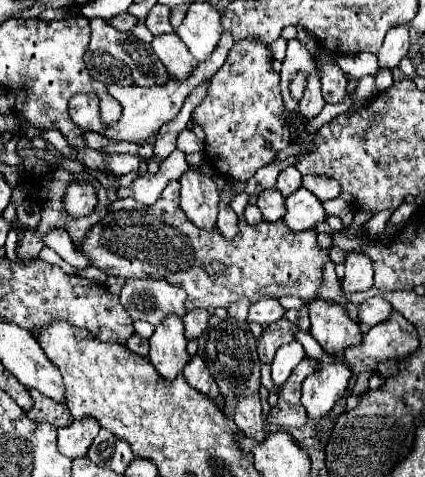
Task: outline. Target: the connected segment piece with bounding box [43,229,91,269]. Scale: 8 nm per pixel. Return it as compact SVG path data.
M53 229L51 233L45 233L43 243L45 243L45 247L51 247L63 261L67 261L69 265L73 265L75 269L91 265L87 259L83 259L81 253L77 253L77 249L71 243L69 233L65 233L63 229Z

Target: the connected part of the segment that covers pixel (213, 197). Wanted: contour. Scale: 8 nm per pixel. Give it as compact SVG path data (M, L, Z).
M189 167L181 179L181 209L187 219L201 229L213 229L217 219L219 191L215 181L195 167Z

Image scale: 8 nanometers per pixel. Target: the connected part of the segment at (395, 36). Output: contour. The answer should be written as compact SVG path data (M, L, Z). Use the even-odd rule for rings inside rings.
M399 25L389 29L383 47L377 51L379 67L387 67L387 69L397 67L407 51L409 51L409 25Z

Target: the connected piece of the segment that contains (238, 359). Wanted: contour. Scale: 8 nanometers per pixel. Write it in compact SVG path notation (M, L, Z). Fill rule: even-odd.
M217 315L209 319L209 327L205 329L203 337L199 339L199 355L211 369L211 373L217 379L217 385L225 397L223 413L225 417L231 417L235 425L253 441L263 441L265 429L263 429L263 413L261 413L261 401L259 401L259 377L261 377L261 363L257 359L257 341L247 325L247 321L237 321L233 317L219 319Z

